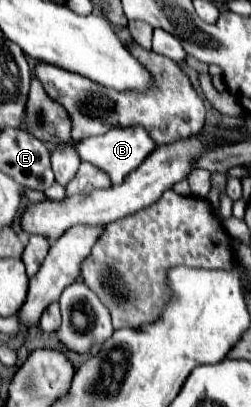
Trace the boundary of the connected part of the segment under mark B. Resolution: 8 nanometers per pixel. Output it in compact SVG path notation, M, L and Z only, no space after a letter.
M136 125L136 127L128 127L128 129L118 127L118 129L112 129L104 135L86 137L80 143L76 143L74 147L76 147L76 153L82 161L92 163L94 167L100 167L100 171L108 173L108 177L114 185L114 183L122 183L122 179L124 179L124 175L128 175L128 171L136 171L136 167L154 151L156 143L148 137L144 127Z

